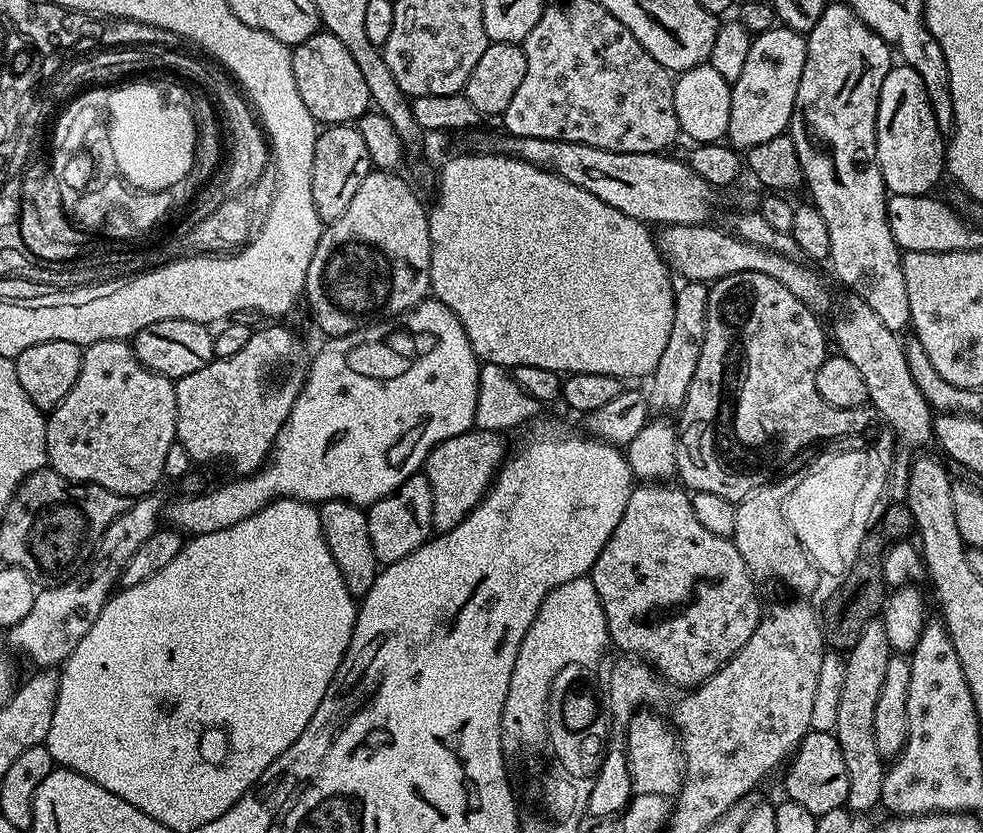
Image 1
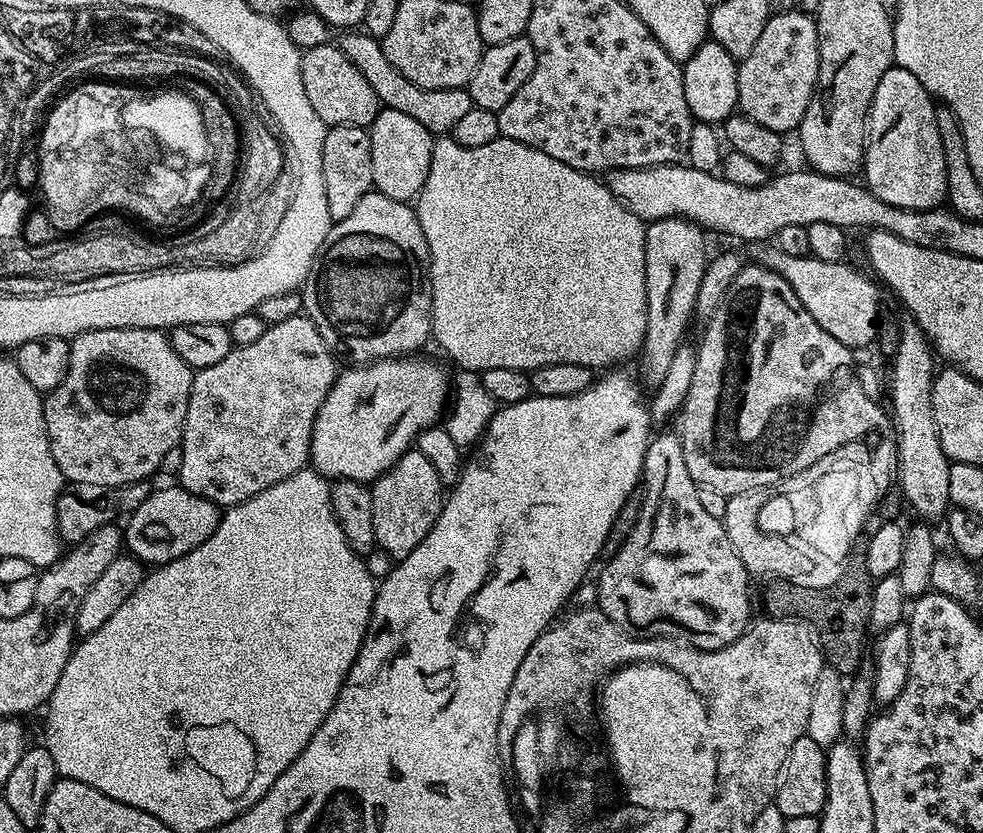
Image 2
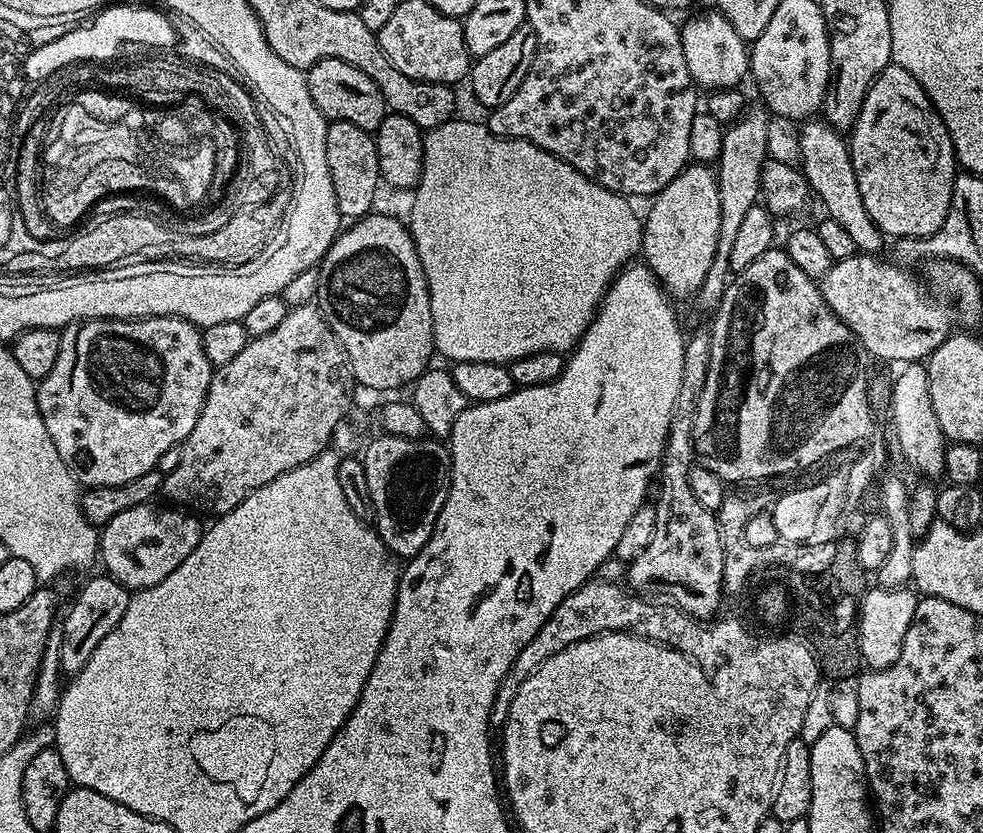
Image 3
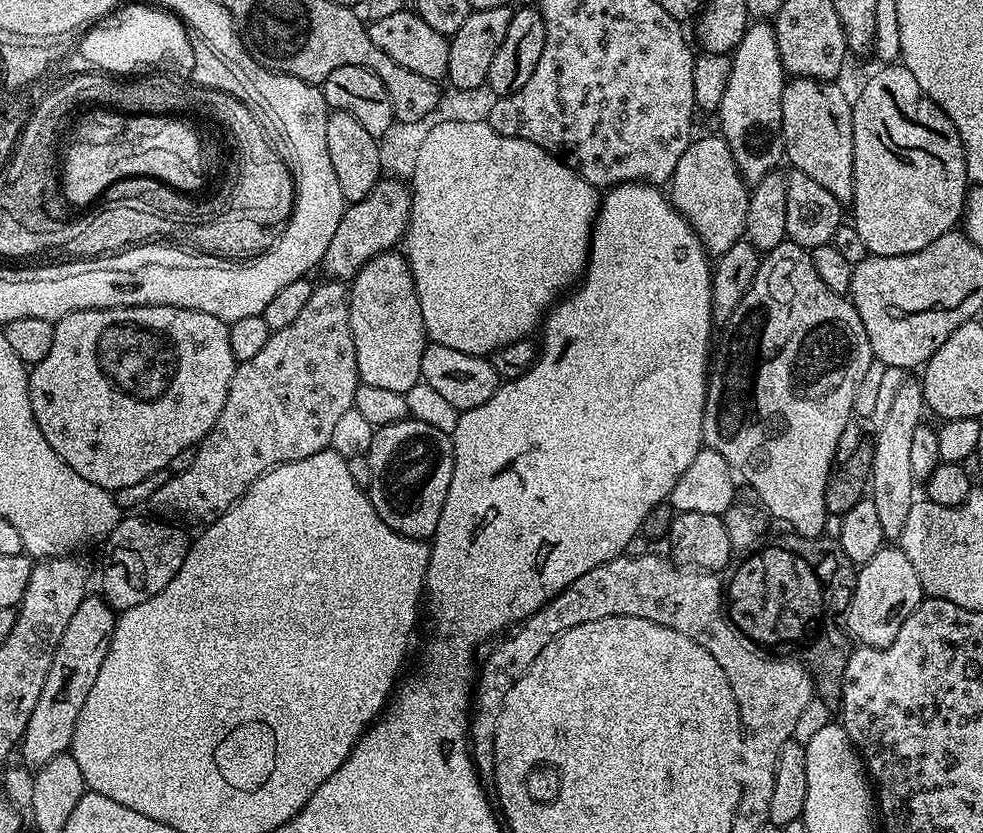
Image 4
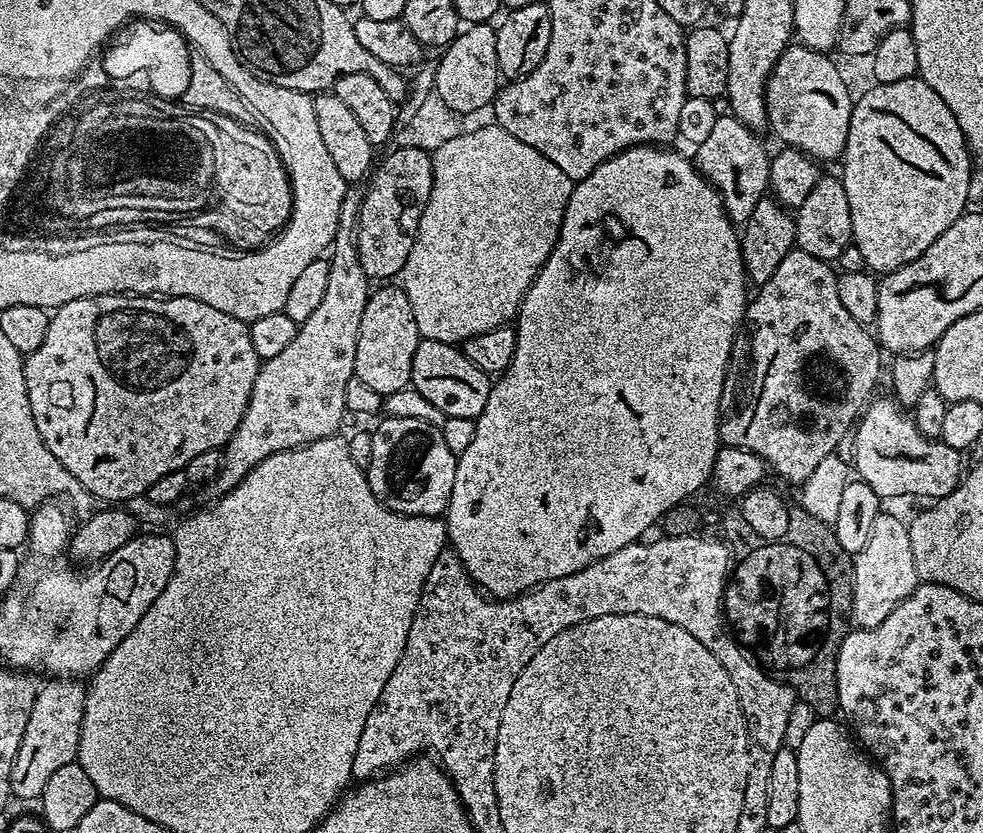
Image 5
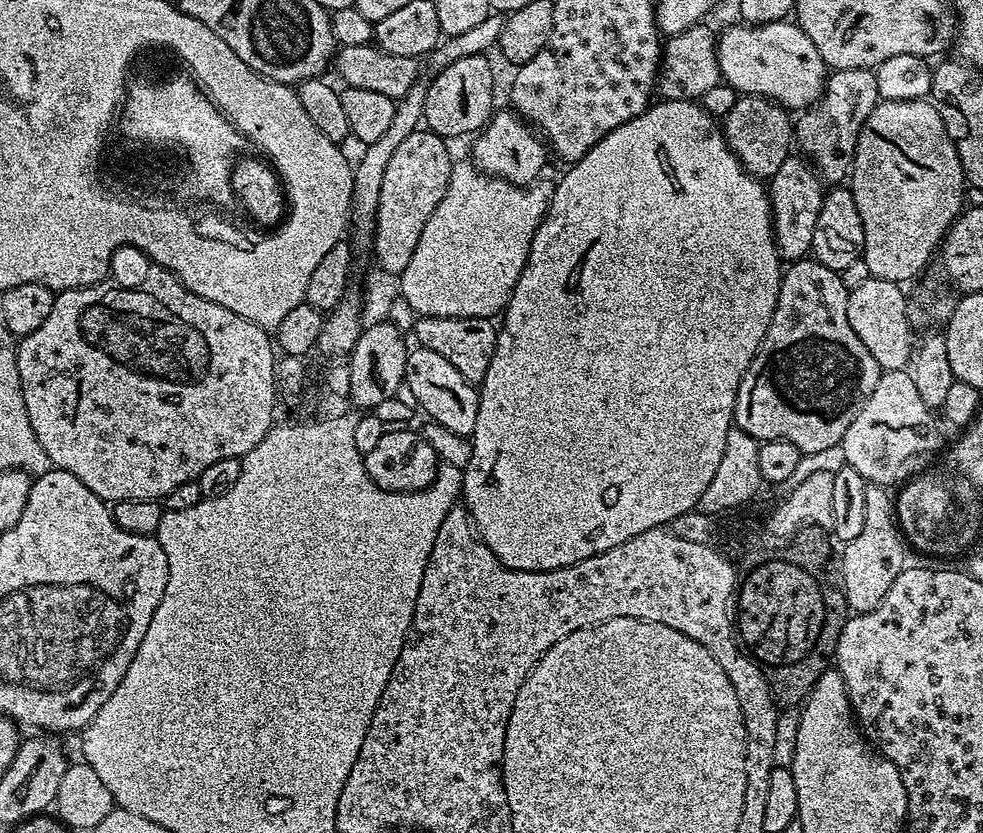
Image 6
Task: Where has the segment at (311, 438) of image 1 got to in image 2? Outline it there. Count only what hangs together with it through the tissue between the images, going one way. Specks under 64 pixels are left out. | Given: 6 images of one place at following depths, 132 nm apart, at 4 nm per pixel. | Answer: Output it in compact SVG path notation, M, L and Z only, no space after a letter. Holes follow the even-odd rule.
M409 354L406 356L392 356L389 360L373 360L370 364L359 366L348 366L348 369L341 371L337 375L334 386L326 394L322 406L316 415L314 430L312 431L312 455L310 457L311 467L315 468L323 476L332 480L362 480L365 482L375 482L377 478L388 472L402 458L404 452L409 451L415 445L417 436L425 432L426 429L433 427L445 415L446 405L450 400L450 376L444 373L444 368L440 364L435 364L432 360L427 360L424 354ZM179 486L173 488L157 487L127 517L122 528L122 540L127 551L145 566L169 564L182 554L190 554L194 546L202 546L214 534L220 524L222 509L219 504L206 498L198 498L198 494L190 494L190 490Z

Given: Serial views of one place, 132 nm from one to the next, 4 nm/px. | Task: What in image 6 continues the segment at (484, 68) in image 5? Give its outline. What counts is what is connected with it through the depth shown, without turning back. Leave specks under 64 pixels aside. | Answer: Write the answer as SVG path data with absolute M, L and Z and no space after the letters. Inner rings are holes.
M487 55L463 56L435 73L428 84L423 123L442 137L468 136L479 133L492 119L492 95L496 92L496 76Z

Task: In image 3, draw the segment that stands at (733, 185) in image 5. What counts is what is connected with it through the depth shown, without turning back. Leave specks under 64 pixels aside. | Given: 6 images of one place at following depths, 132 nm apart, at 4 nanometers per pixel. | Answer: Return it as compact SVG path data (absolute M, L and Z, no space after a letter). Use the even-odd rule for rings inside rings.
M689 163L649 204L652 205L648 208L648 217L645 215L642 220L643 263L656 275L669 297L695 297L710 270L710 262L714 262L720 227L724 225L715 171L704 164Z

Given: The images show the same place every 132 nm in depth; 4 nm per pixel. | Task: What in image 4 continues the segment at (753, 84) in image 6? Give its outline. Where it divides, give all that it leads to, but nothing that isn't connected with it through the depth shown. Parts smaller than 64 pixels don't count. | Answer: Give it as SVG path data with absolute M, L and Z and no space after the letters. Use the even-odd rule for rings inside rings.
M805 76L789 79L782 94L782 134L787 163L834 194L840 204L848 206L854 194L853 101L838 85Z

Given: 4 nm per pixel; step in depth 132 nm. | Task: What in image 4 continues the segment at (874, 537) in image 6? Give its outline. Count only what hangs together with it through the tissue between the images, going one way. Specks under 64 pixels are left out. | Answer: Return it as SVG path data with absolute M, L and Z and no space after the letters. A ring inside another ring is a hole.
M885 546L870 558L870 562L859 565L846 613L847 635L857 645L866 648L890 646L890 642L898 638L902 622L914 614L923 599L925 594L918 582L918 574L914 574L914 566L910 566L910 558L906 558L898 546Z

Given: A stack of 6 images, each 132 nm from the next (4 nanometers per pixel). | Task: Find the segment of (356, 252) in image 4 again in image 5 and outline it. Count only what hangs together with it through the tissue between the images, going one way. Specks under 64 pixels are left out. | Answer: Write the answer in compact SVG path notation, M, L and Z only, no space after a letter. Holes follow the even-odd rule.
M395 147L393 151L381 164L379 161L375 165L358 214L356 249L358 258L362 258L362 270L366 270L372 282L388 282L391 276L399 277L403 273L406 258L410 258L410 250L414 250L422 210L426 210L426 202L430 202L434 182L428 150Z

